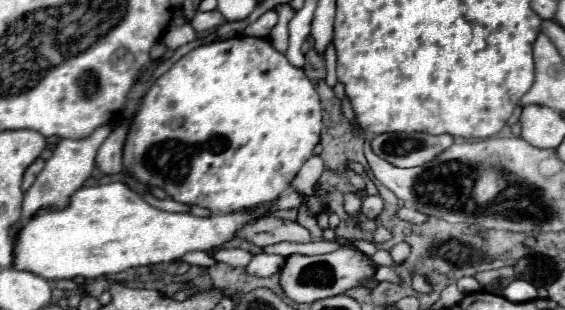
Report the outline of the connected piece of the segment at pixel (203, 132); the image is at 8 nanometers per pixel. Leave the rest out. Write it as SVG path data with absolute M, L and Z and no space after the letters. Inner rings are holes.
M235 36L235 38L229 38L229 40L217 40L217 42L193 48L191 52L181 56L163 76L159 76L151 84L151 88L143 96L143 100L139 104L139 110L135 112L135 118L129 126L125 146L123 146L123 166L141 184L163 188L175 202L189 204L189 206L203 206L203 208L209 208L215 214L229 214L229 212L237 212L237 210L255 208L255 206L265 204L265 202L273 202L283 192L287 192L289 186L291 186L291 180L295 178L299 168L305 164L307 158L313 156L313 148L319 142L321 128L323 128L323 122L321 122L319 94L315 92L315 88L309 82L309 78L305 76L305 72L301 68L291 66L289 60L285 58L285 54L277 52L267 38ZM245 144L249 144L249 152L239 152L239 148L245 146Z

